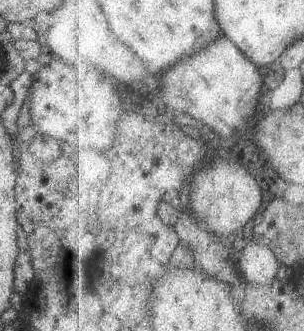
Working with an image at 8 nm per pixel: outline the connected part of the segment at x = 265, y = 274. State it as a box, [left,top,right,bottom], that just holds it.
[238,240,282,284]

